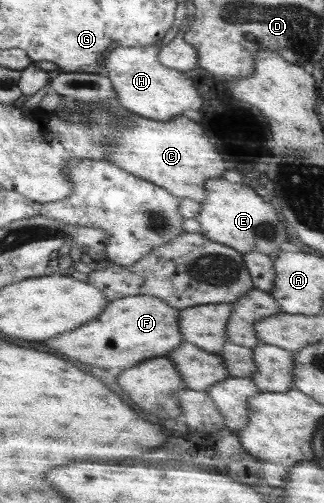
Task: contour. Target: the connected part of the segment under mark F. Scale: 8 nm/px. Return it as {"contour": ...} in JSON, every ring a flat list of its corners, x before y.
{"contour":[[133,295,112,301,99,318,83,327,49,338,47,347,94,367,128,370,148,359,169,355,183,342,181,310,153,295]]}

